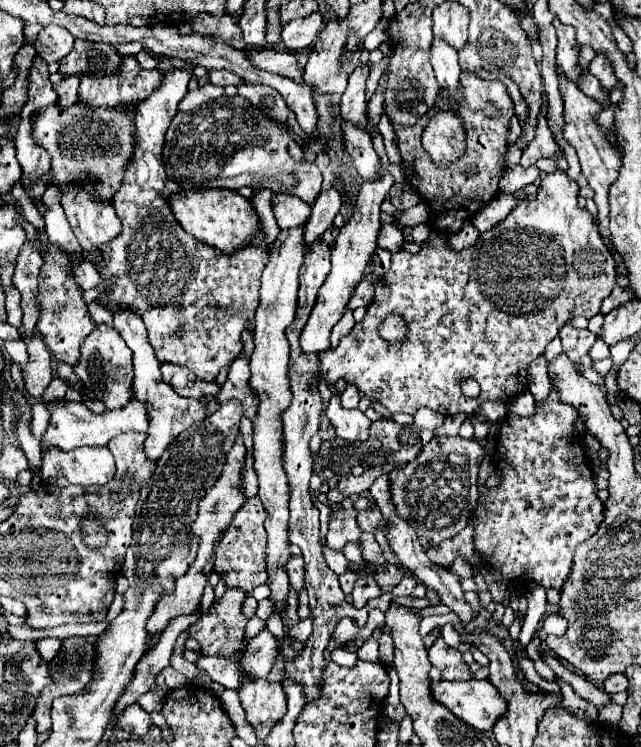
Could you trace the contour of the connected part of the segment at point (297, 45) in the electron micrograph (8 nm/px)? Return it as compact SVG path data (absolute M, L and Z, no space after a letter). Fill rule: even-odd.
M314 12L306 18L290 20L282 26L282 42L288 50L304 50L308 48L324 28L324 18L320 12Z

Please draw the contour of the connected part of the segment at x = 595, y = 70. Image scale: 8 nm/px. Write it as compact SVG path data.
M596 52L594 60L590 62L588 70L600 80L600 84L606 88L606 90L612 90L614 84L616 84L616 76L614 76L614 68L608 60L608 56L604 52Z

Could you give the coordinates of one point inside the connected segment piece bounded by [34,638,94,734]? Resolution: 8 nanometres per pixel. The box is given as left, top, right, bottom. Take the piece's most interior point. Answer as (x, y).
(72, 670)

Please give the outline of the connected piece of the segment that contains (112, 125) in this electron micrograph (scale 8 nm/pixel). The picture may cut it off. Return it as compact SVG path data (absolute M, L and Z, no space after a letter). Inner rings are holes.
M52 104L46 110L40 110L34 116L34 122L38 124L36 128L48 132L52 130L50 124L54 120L54 134L32 134L32 138L38 146L42 146L50 154L52 158L50 178L58 182L58 188L66 190L70 178L94 176L98 184L94 184L92 190L96 192L96 196L100 196L100 200L106 200L110 204L124 178L130 158L134 156L136 148L134 116L136 106L116 110L116 108L92 108L86 104L82 106L72 104L68 108L60 108L58 104Z

